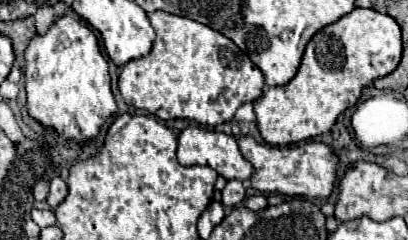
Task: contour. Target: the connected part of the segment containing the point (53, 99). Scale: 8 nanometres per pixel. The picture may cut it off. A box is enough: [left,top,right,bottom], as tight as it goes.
[25,16,117,142]

